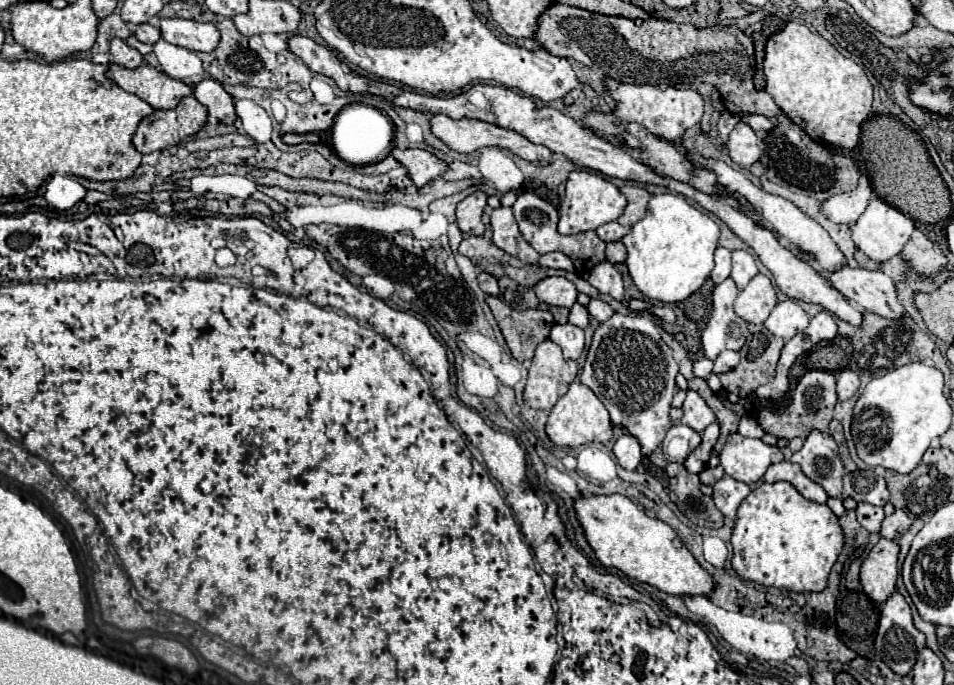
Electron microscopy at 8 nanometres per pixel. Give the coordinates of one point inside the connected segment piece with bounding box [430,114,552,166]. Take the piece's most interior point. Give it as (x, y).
(464, 136)

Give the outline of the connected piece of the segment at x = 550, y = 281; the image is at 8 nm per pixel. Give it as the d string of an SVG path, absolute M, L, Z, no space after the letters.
M562 276L544 278L534 286L534 292L540 302L546 302L550 306L564 306L564 308L572 308L578 296L576 286Z

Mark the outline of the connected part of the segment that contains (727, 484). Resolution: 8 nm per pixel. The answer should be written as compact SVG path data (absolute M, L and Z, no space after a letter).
M724 476L720 482L714 484L714 502L716 502L716 508L728 516L730 520L736 518L736 510L740 506L740 502L750 494L750 488L748 484L744 482L738 482L730 476Z

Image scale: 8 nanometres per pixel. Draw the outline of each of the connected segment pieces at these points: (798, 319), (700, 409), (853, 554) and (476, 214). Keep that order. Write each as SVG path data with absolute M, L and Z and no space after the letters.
M784 300L776 304L764 326L784 340L790 340L798 332L806 330L808 326L808 314L802 310L802 306L796 300Z
M688 390L688 396L684 400L682 410L684 410L684 416L682 416L680 422L686 424L686 426L690 426L692 430L696 430L700 434L704 432L704 428L708 424L716 422L714 412L708 408L708 404L698 394L694 394L694 390Z
M848 510L840 518L840 526L844 530L844 548L842 548L840 556L838 556L838 560L846 568L856 558L860 558L866 550L870 550L880 540L880 534L872 534L866 528L862 528L858 524L858 520L856 520L856 512L854 510Z
M476 190L458 204L456 218L458 218L458 228L462 230L464 236L484 236L486 228L480 218L486 208L486 198L488 196L482 190Z

